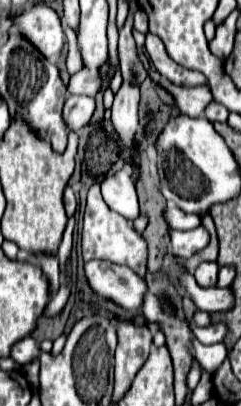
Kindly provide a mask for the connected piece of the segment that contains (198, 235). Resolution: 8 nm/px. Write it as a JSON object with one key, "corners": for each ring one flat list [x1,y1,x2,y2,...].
{"corners":[[195,227,189,231,169,229,169,253,181,259,189,259,197,251,201,251,209,243,209,235,203,227]]}

